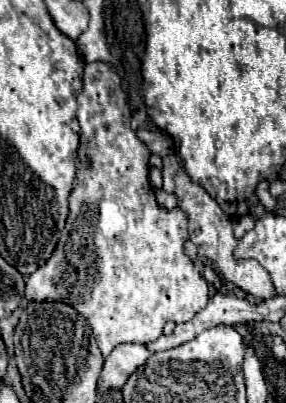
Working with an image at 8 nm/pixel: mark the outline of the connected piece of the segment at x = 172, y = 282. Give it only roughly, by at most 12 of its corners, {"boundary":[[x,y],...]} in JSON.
{"boundary":[[85,64],[69,218],[27,300],[103,356],[209,300],[113,66]]}

